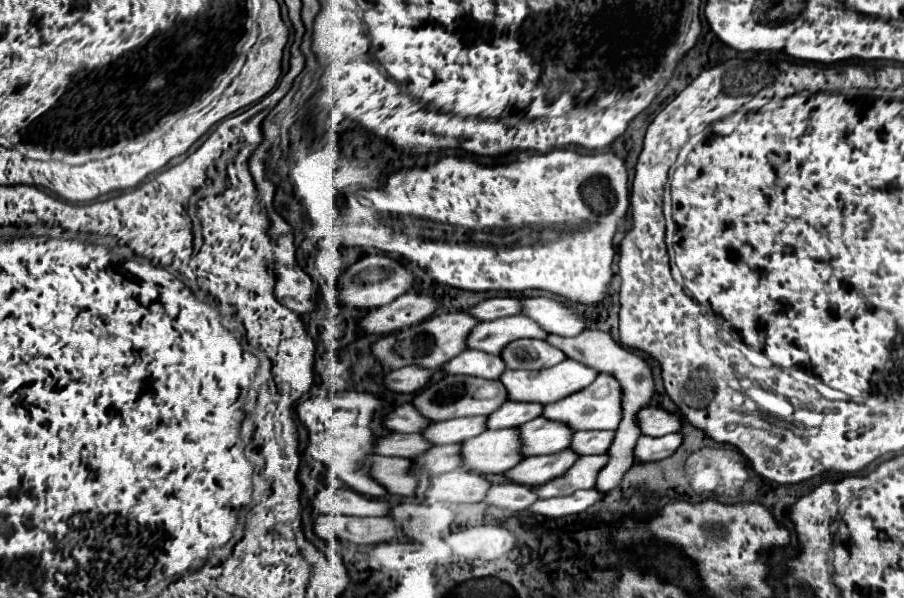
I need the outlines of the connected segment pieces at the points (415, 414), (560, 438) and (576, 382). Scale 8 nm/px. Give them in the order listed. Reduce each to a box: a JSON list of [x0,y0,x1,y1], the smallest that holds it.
[[385,404,433,434],[519,416,571,456],[501,360,599,404]]

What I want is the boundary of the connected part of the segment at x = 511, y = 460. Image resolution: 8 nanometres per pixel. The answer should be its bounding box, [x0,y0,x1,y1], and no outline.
[461,430,525,474]

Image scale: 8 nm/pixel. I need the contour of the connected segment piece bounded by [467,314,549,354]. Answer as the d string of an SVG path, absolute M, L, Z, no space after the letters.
M517 314L517 316L507 316L507 318L477 324L467 338L467 346L485 350L489 354L501 354L511 340L545 338L545 336L549 336L549 332L543 332L543 328L535 324L535 320Z

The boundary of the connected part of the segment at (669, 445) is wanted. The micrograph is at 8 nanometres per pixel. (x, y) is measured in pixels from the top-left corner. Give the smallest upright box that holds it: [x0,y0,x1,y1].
[633,434,683,462]

